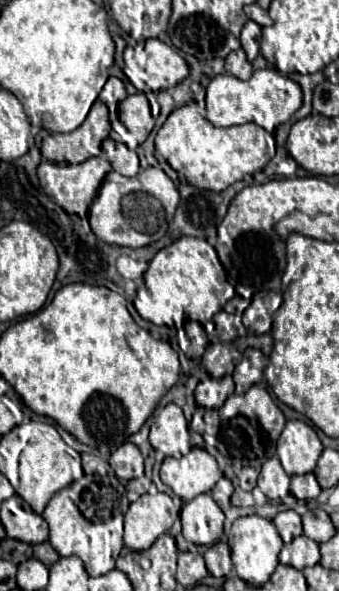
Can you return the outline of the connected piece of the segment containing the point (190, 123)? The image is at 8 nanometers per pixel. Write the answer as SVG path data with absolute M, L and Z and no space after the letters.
M189 102L181 108L175 108L159 128L155 136L155 157L159 152L162 159L169 162L162 163L161 168L172 181L178 180L179 172L195 188L221 192L233 182L243 180L243 176L263 170L265 164L276 155L278 143L285 146L293 122L290 120L273 132L267 132L257 124L217 128L207 120L205 110L197 102Z

